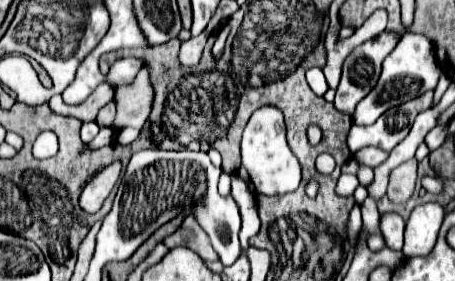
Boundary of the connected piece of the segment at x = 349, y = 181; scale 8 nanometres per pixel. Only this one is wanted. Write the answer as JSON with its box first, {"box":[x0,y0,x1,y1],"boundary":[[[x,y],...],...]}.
{"box":[336,175,358,197],"boundary":[[[342,175],[342,177],[338,179],[338,187],[336,187],[336,191],[338,191],[338,195],[348,197],[348,195],[354,193],[356,187],[358,187],[358,179],[356,179],[356,175]]]}

